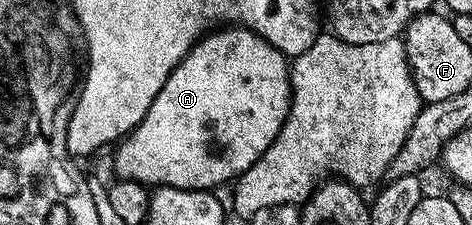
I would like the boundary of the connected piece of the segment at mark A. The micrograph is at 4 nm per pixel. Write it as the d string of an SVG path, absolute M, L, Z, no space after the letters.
M222 27L217 31L207 32L198 44L192 46L186 58L172 71L172 75L168 75L164 87L160 87L160 95L156 95L156 99L152 99L152 107L148 107L142 122L113 150L113 152L115 151L114 169L118 172L119 178L127 181L138 181L147 187L214 191L225 186L222 185L225 181L227 183L233 182L241 173L248 171L248 167L252 167L252 163L256 163L256 159L260 159L260 155L264 155L264 151L268 151L268 147L276 139L276 135L289 113L290 65L285 55L276 47L272 47L272 43L268 43L260 35L253 33L251 29Z

